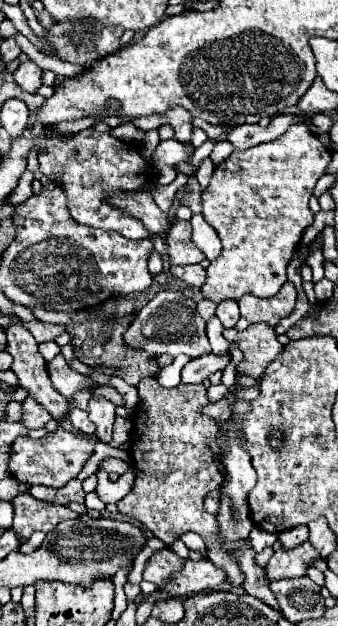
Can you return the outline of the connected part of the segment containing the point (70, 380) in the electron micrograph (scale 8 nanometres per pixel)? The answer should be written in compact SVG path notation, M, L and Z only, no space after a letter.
M58 354L52 362L48 362L48 370L50 370L54 388L66 398L72 398L78 390L88 390L96 386L96 382L90 376L72 370L62 354Z

